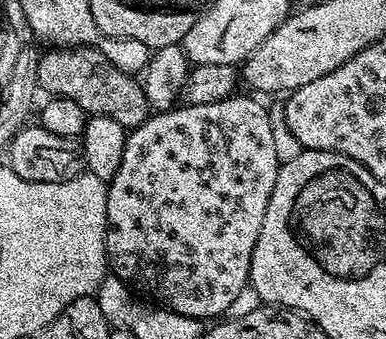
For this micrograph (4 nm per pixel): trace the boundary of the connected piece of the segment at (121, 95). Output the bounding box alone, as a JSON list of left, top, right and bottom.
[34,46,150,128]

